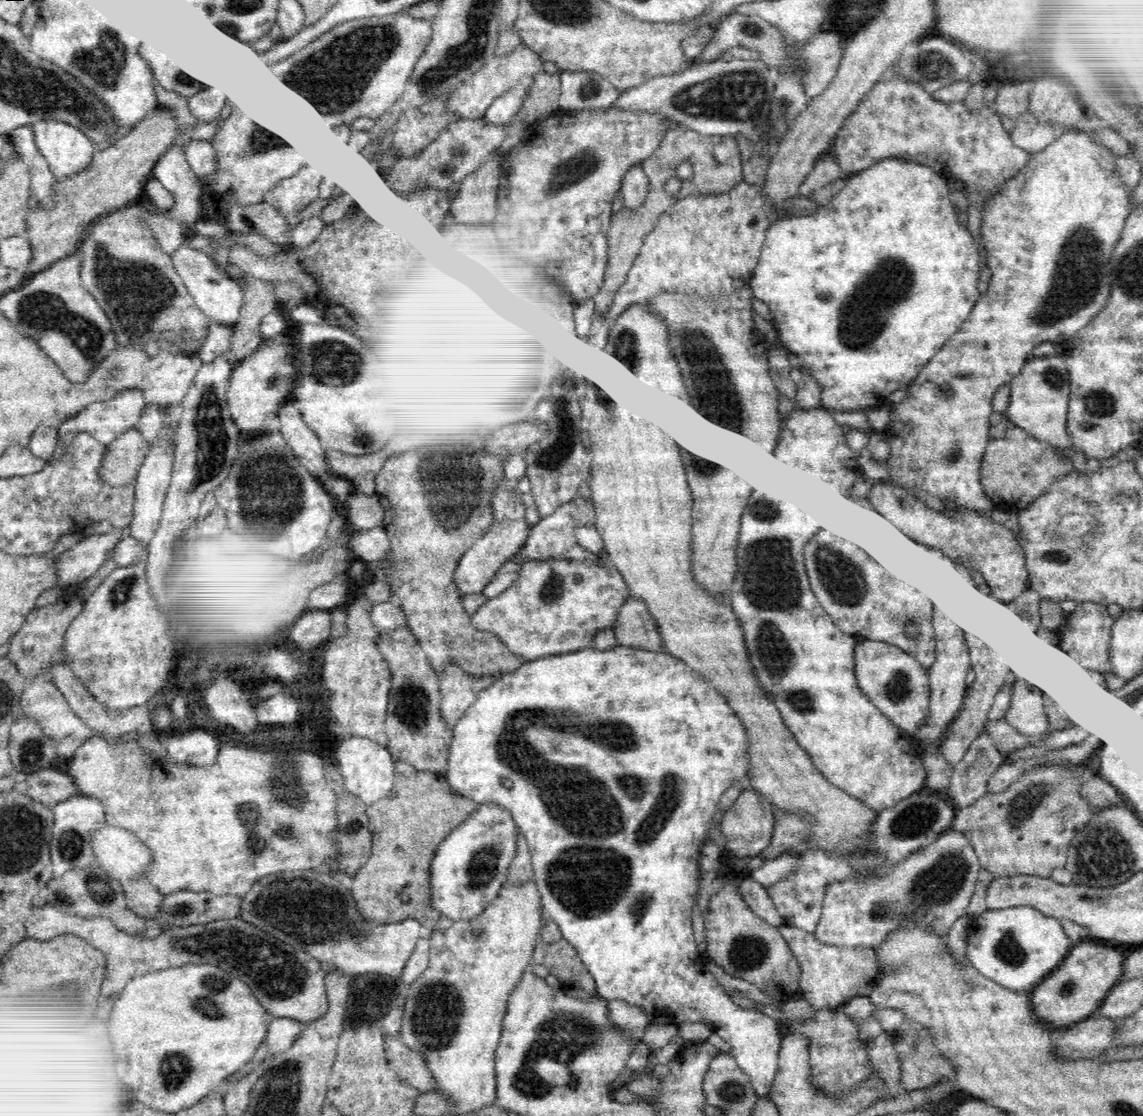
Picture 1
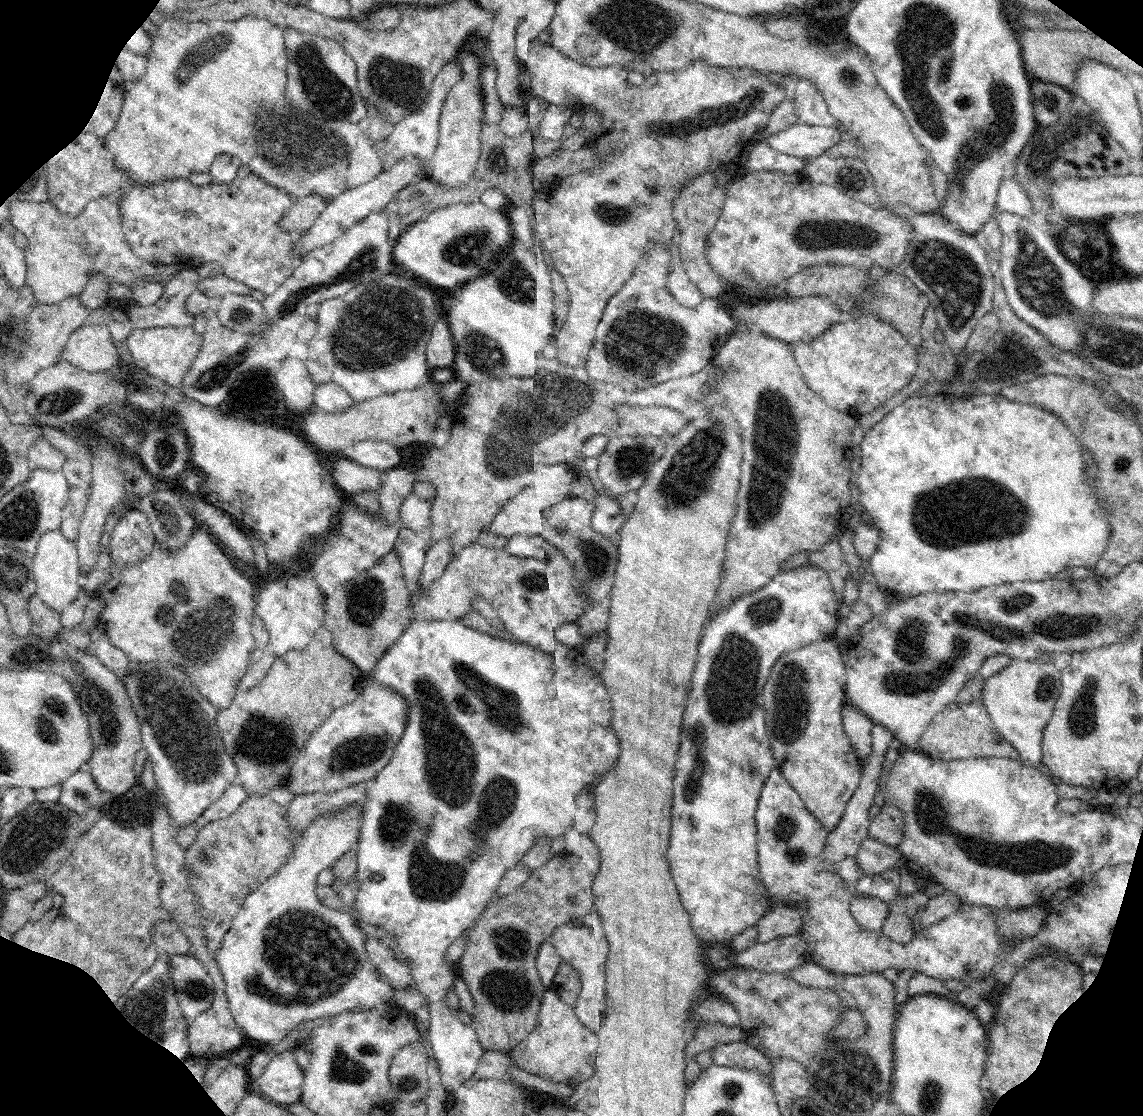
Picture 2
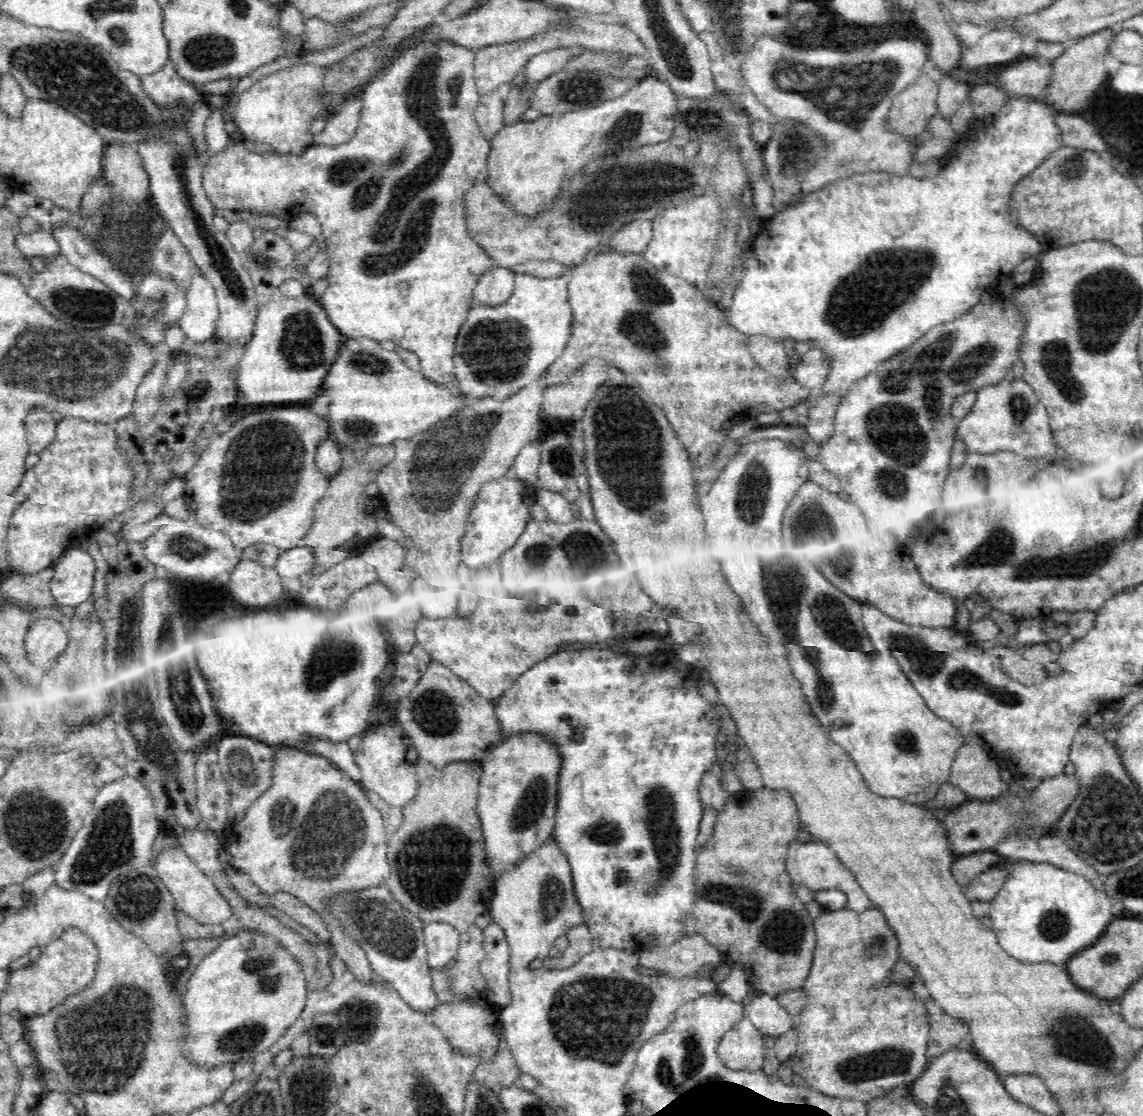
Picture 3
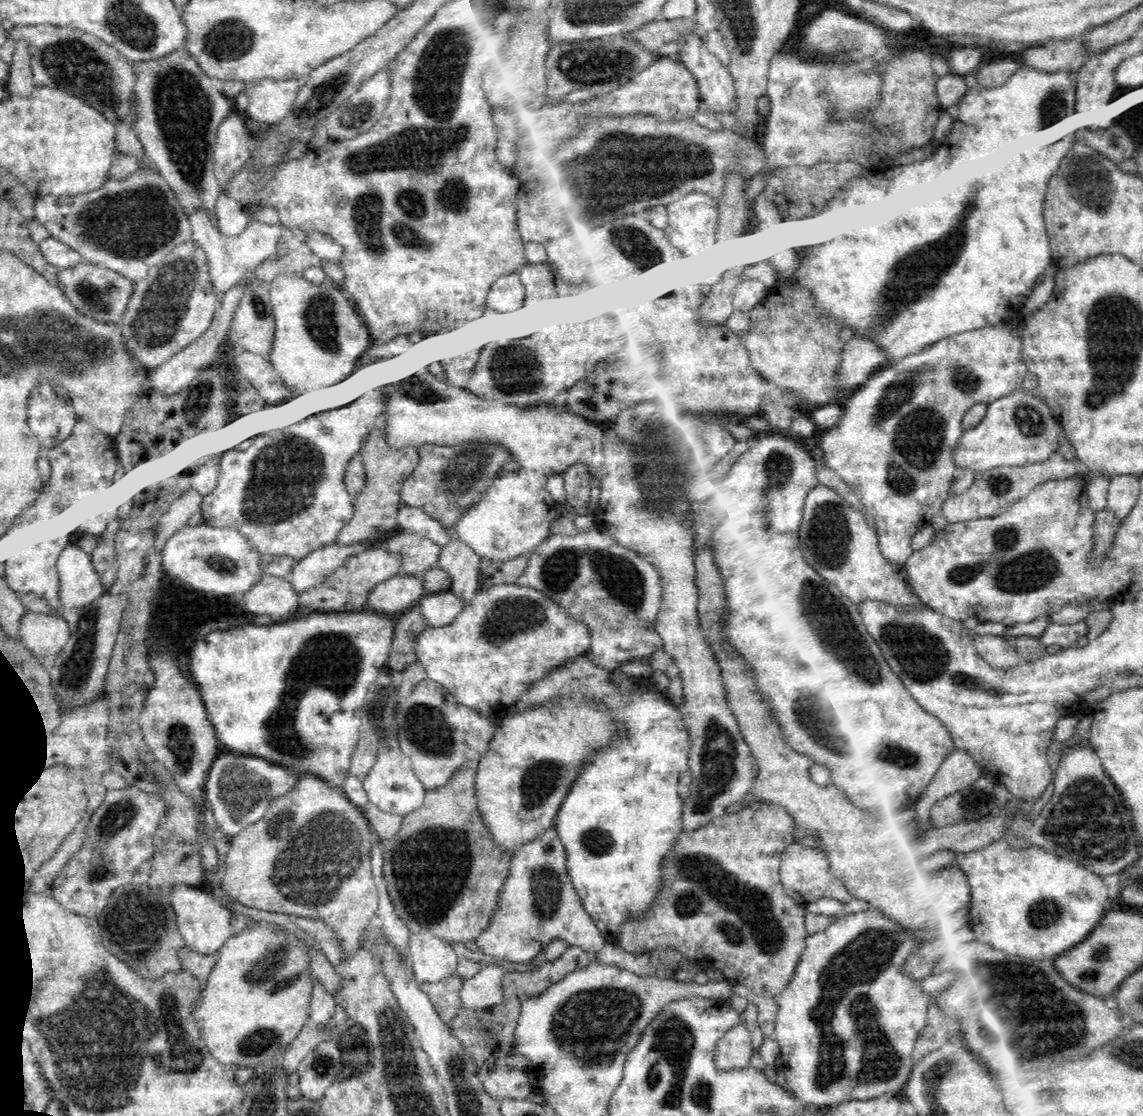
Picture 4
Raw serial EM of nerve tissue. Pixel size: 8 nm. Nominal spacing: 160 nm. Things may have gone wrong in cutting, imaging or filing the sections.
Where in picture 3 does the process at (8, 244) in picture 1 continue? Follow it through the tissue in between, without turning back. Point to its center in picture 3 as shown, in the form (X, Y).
(40, 245)

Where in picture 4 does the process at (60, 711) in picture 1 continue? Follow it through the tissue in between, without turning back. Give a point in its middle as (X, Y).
(45, 636)

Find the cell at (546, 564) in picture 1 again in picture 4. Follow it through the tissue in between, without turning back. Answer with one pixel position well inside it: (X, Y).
(511, 635)

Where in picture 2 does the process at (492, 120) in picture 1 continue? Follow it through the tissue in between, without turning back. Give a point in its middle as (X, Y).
(802, 142)

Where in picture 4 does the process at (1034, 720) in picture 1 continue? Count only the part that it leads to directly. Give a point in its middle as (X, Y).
(998, 652)

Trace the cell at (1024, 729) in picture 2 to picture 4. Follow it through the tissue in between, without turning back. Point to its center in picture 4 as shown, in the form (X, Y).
(1019, 430)

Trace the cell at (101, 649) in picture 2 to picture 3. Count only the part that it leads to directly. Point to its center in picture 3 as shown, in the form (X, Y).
(285, 902)

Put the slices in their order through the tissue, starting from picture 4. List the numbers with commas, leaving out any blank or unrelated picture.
4, 3, 2, 1

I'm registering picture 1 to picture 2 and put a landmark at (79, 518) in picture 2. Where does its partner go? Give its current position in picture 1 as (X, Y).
(130, 816)

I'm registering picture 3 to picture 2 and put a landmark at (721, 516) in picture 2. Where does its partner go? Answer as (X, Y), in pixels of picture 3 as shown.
(662, 446)

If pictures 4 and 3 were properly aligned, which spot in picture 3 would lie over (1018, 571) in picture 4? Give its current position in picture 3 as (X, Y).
(1013, 560)

